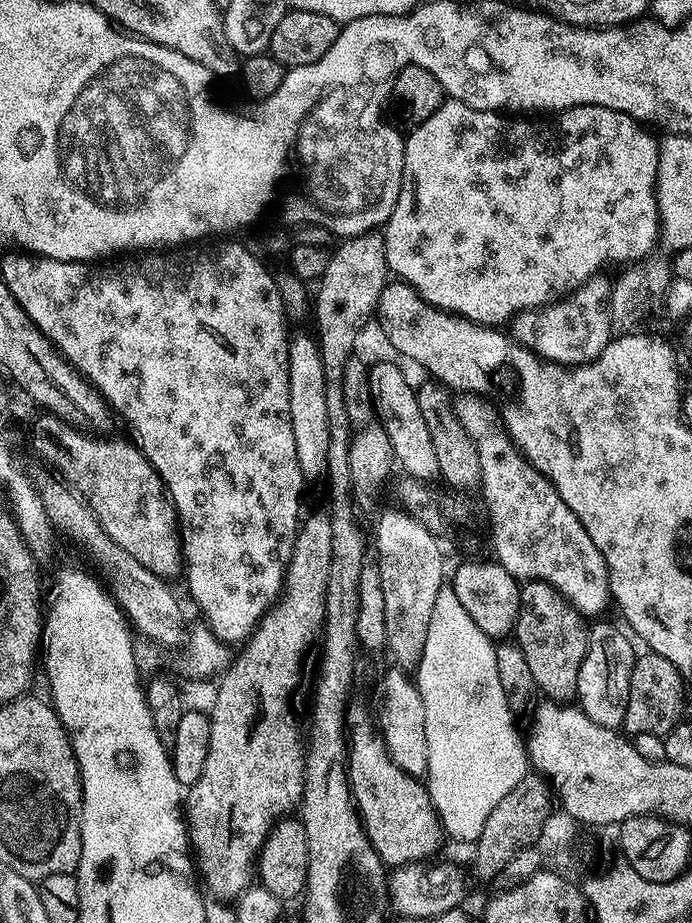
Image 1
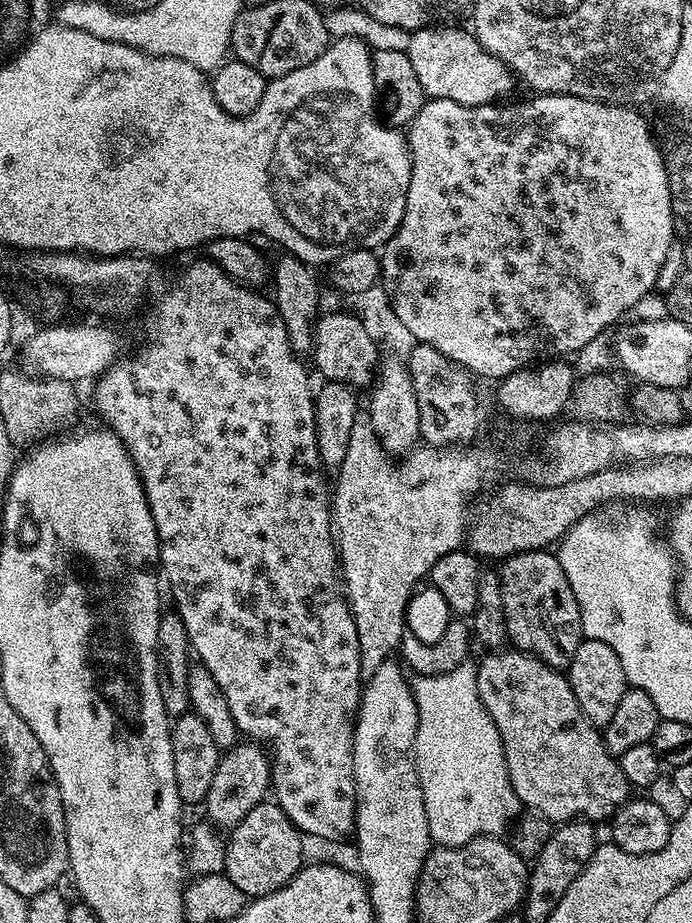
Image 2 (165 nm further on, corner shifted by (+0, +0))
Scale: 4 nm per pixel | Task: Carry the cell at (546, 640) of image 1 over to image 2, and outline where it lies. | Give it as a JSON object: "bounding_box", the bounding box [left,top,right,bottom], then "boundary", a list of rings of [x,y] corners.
{"bounding_box":[498,550,582,670],"boundary":[[[525,550],[507,557],[498,568],[502,606],[506,606],[506,630],[513,649],[537,656],[543,664],[551,668],[566,670],[578,651],[582,639],[580,630],[580,607],[570,590],[570,582],[560,565],[560,557],[552,550]]]}

